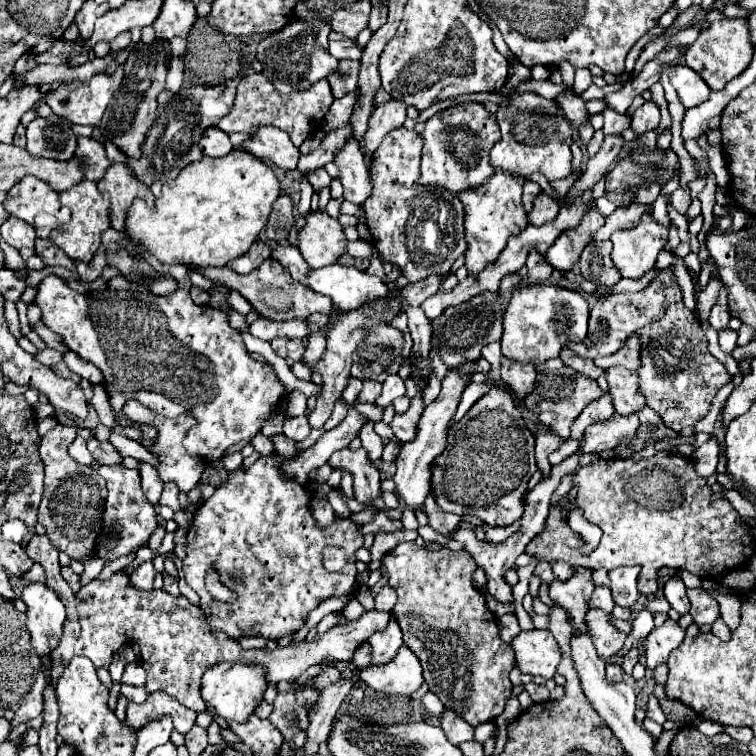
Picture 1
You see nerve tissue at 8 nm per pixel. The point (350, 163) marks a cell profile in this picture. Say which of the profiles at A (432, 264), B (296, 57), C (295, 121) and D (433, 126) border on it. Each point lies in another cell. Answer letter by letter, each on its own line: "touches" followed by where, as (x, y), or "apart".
A: touches (371, 184)
B: apart
C: apart
D: apart

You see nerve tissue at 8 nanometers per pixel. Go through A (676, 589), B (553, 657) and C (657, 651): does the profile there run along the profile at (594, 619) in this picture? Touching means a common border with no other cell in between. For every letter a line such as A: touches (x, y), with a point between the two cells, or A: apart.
A: apart
B: apart
C: apart

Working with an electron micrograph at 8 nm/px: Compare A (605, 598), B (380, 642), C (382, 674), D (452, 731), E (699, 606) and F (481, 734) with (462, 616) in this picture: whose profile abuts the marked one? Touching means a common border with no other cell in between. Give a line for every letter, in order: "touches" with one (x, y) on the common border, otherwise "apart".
A: apart
B: touches (398, 625)
C: touches (417, 658)
D: touches (459, 716)
E: apart
F: touches (483, 723)

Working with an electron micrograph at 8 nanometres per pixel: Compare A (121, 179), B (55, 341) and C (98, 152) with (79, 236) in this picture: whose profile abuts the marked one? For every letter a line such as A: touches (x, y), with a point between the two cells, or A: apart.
A: touches (108, 200)
B: apart
C: touches (91, 180)

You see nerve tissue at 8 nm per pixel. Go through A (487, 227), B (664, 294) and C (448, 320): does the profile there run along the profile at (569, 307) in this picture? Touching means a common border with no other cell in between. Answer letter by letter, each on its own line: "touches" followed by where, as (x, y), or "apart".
A: apart
B: touches (587, 329)
C: touches (502, 322)

